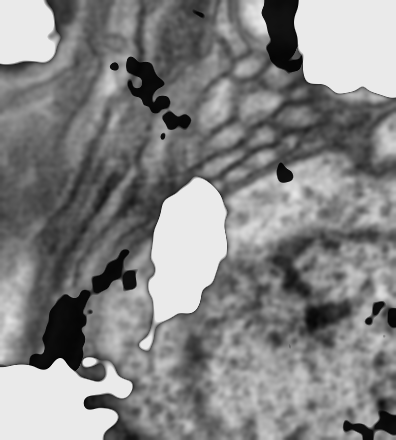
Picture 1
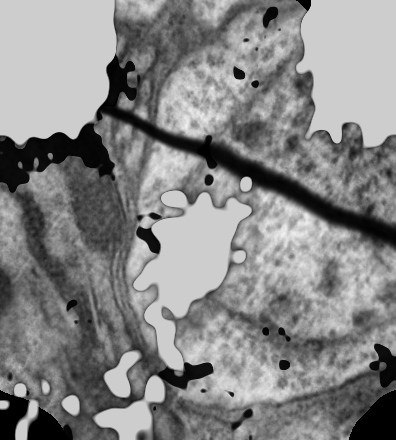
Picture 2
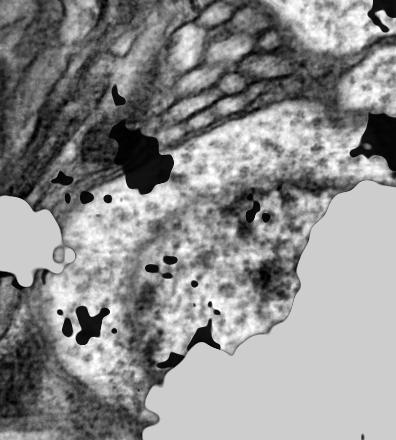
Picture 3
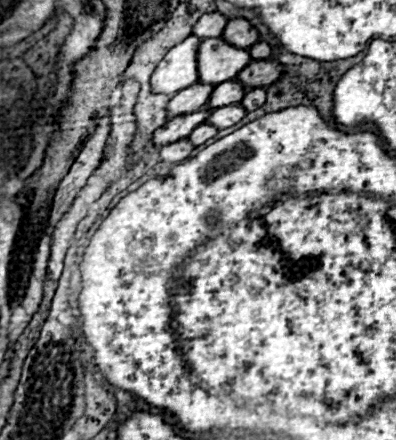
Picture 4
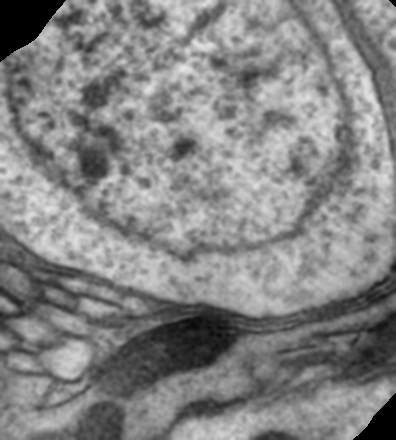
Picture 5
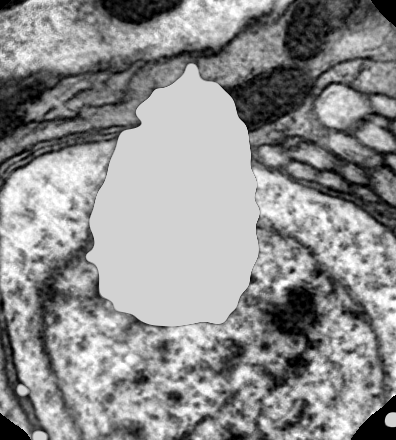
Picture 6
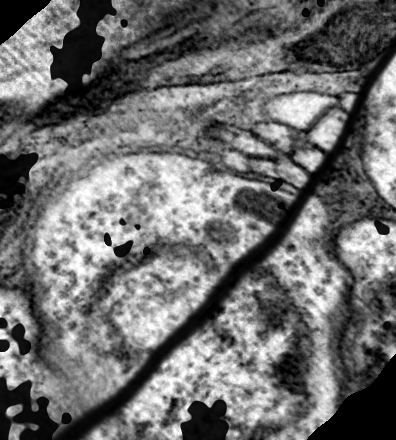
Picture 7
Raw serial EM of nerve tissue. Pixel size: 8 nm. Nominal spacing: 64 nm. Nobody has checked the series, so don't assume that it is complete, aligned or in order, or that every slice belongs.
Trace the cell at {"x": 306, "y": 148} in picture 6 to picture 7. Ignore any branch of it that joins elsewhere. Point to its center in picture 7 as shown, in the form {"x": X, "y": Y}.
{"x": 243, "y": 142}

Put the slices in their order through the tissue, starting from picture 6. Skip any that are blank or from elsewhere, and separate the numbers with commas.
6, 5, 2, 3, 1, 4, 7

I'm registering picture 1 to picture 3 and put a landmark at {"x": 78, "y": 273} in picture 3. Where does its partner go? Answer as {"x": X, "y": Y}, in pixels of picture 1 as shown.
{"x": 124, "y": 327}

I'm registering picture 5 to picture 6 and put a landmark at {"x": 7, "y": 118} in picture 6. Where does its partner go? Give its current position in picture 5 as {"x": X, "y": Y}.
{"x": 395, "y": 331}

